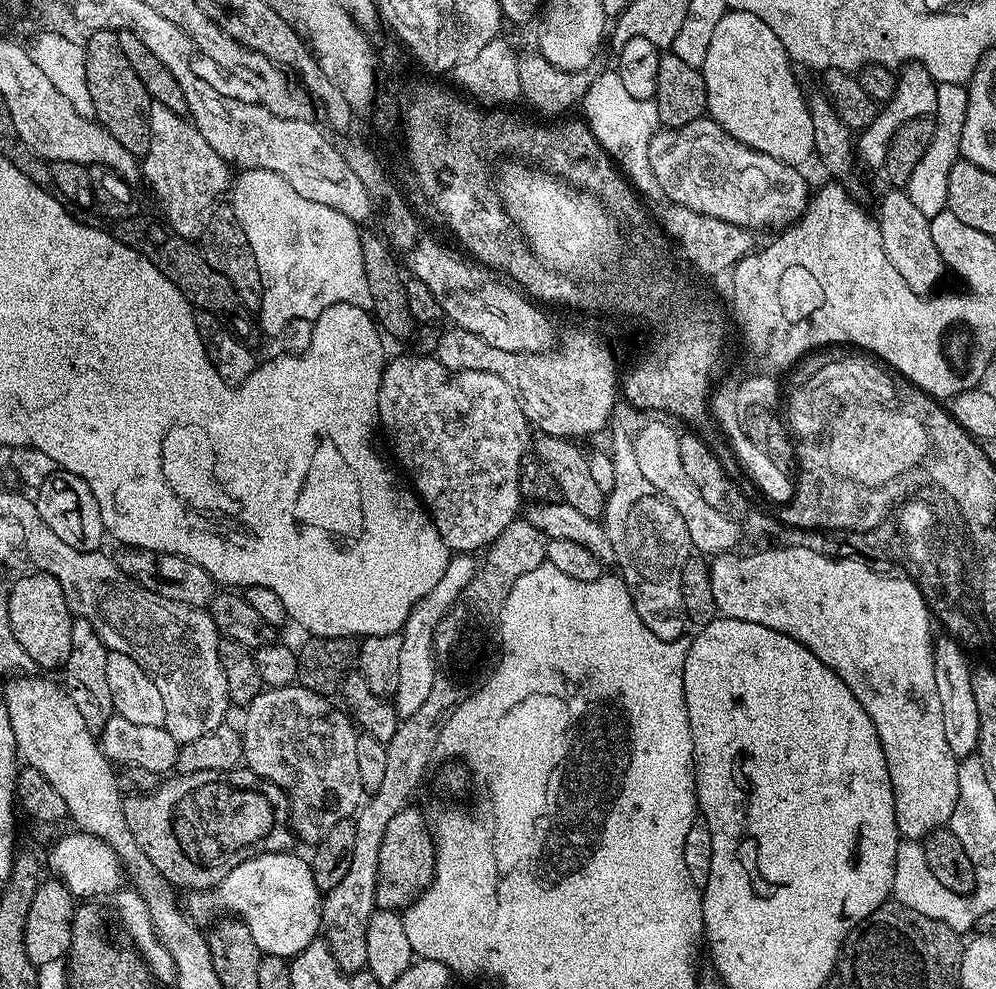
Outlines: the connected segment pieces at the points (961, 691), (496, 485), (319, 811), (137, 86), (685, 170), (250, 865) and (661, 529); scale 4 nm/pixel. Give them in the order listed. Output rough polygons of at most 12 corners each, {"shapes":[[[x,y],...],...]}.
{"shapes":[[[953,636],[932,646],[946,742],[957,758],[980,742],[969,653]],[[385,363],[399,467],[453,553],[522,508],[530,425],[498,374]],[[297,682],[243,713],[243,763],[309,846],[366,796],[358,729]],[[118,32],[84,44],[95,119],[132,156],[150,150],[154,101]],[[711,118],[657,131],[673,205],[780,230],[808,209],[797,165]],[[311,861],[239,863],[189,895],[193,921],[230,913],[263,955],[290,960],[323,927]],[[611,429],[602,523],[638,618],[676,642],[688,624],[682,514]]]}

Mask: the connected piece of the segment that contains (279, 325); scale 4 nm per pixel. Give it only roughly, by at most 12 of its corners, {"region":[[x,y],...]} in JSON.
{"region":[[245,168],[230,206],[280,332],[367,305],[357,221]]}

